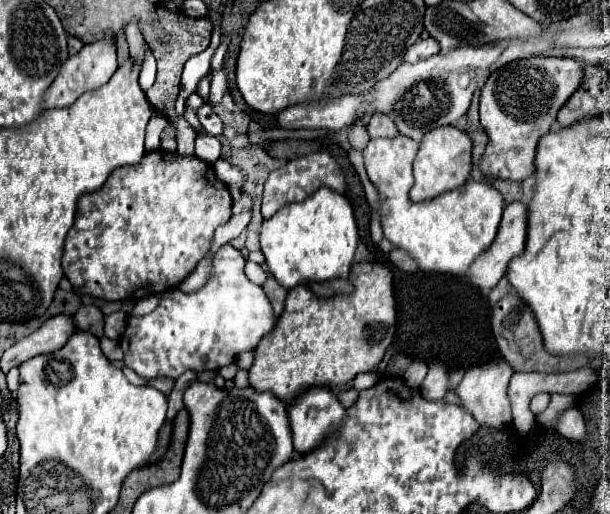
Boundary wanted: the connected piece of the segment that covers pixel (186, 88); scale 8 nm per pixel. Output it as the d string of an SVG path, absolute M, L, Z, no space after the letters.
M213 28L213 38L211 38L209 48L187 60L183 76L181 76L181 92L179 92L179 98L177 98L177 104L175 104L177 116L183 116L185 100L197 90L199 80L211 72L211 58L215 54L217 46L219 46L219 36L221 36L221 30Z

